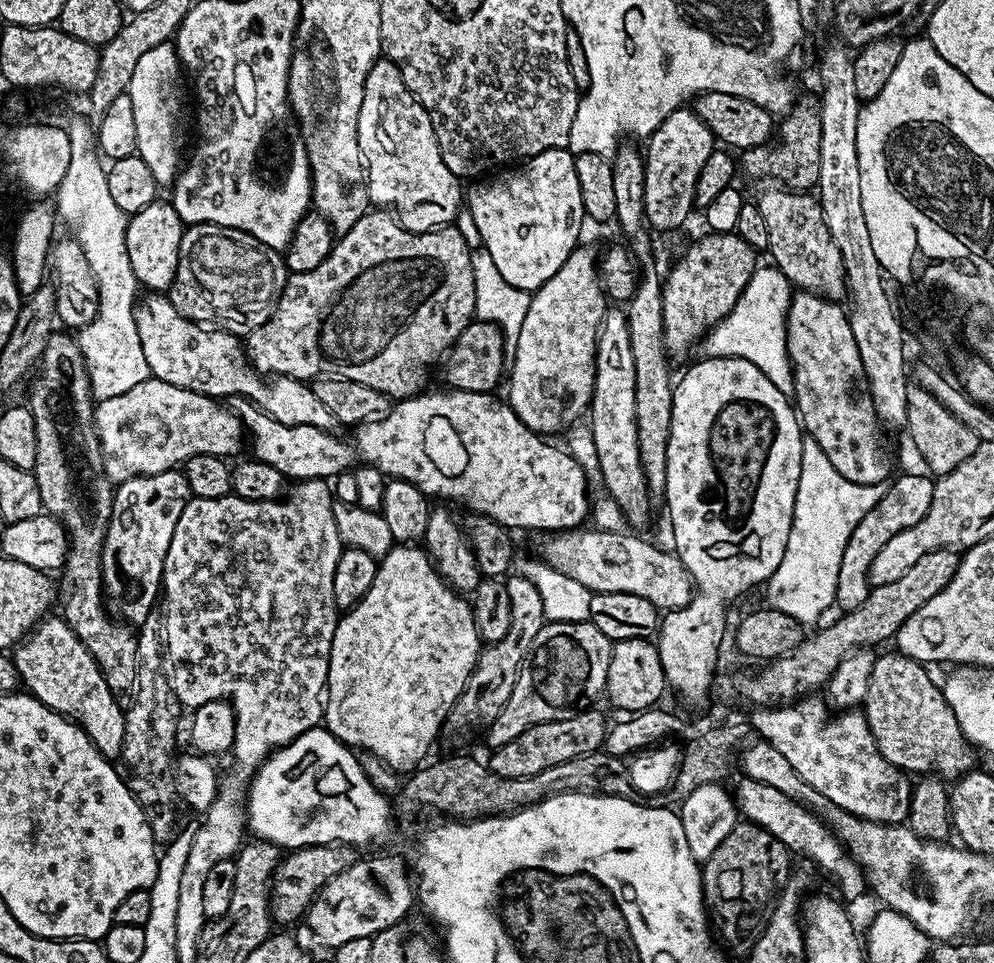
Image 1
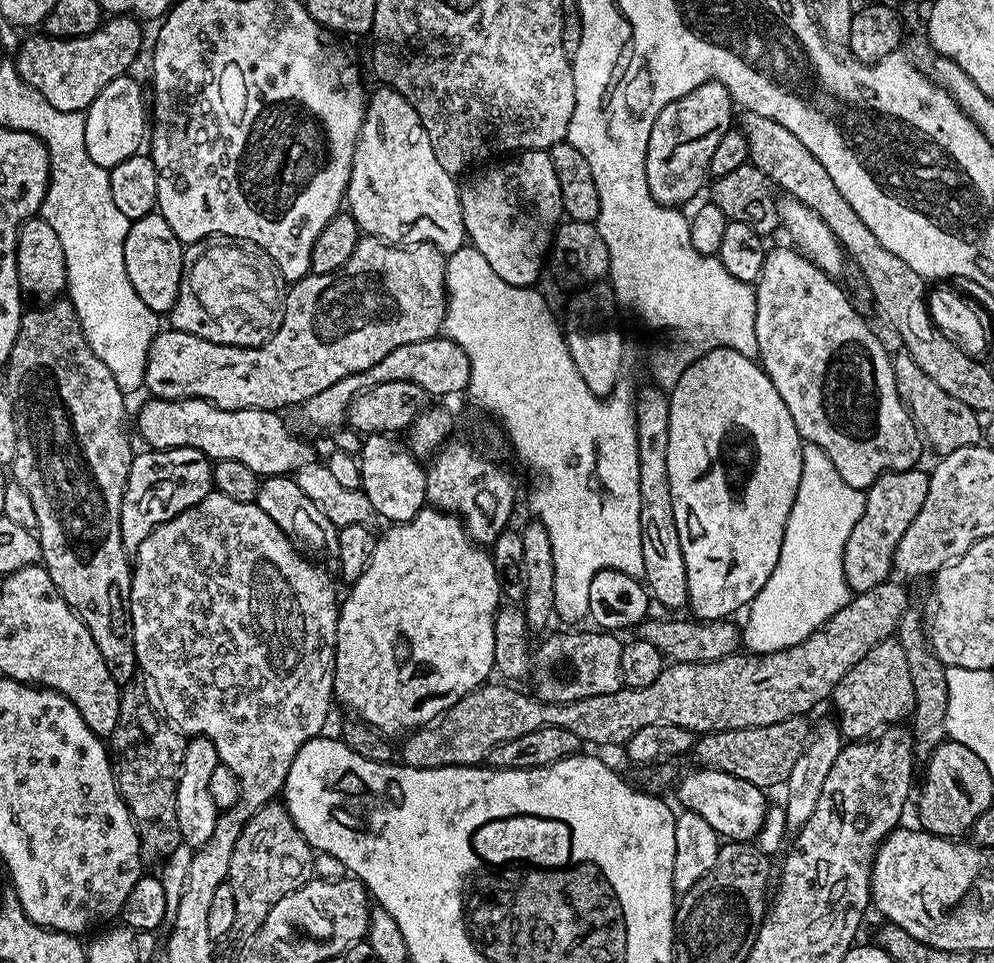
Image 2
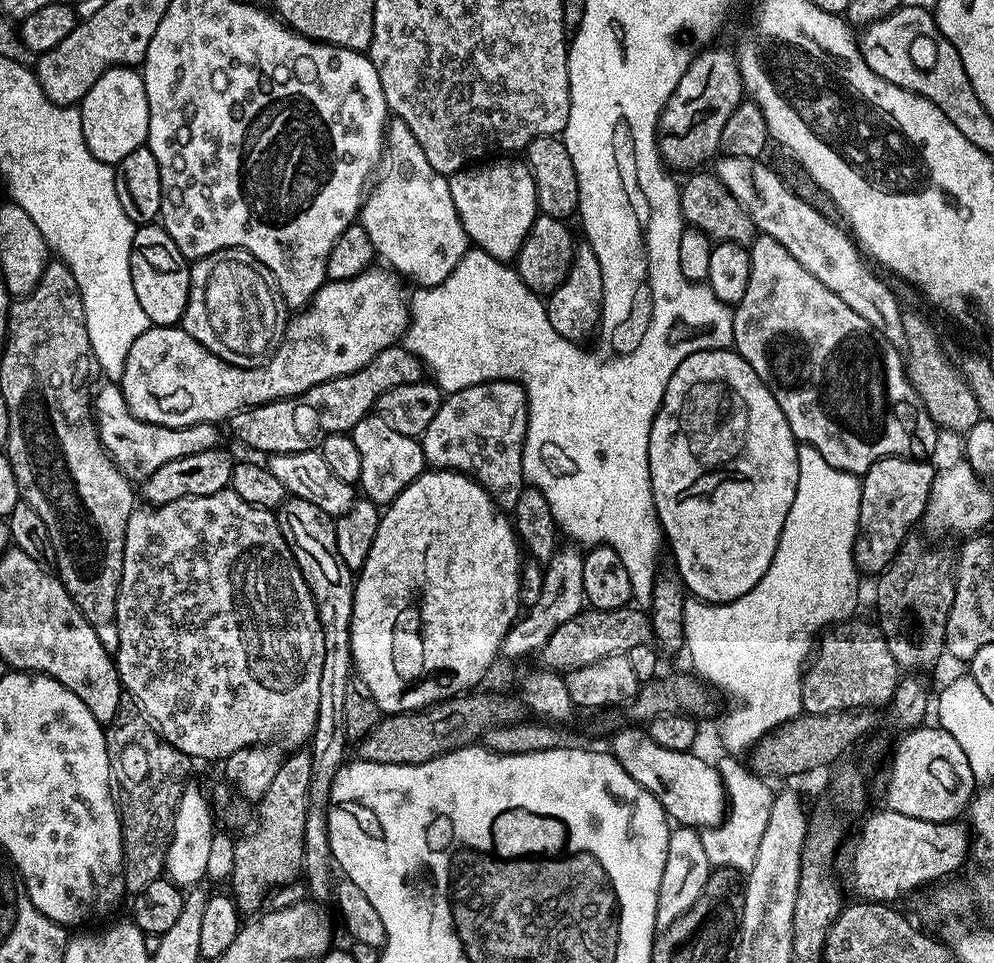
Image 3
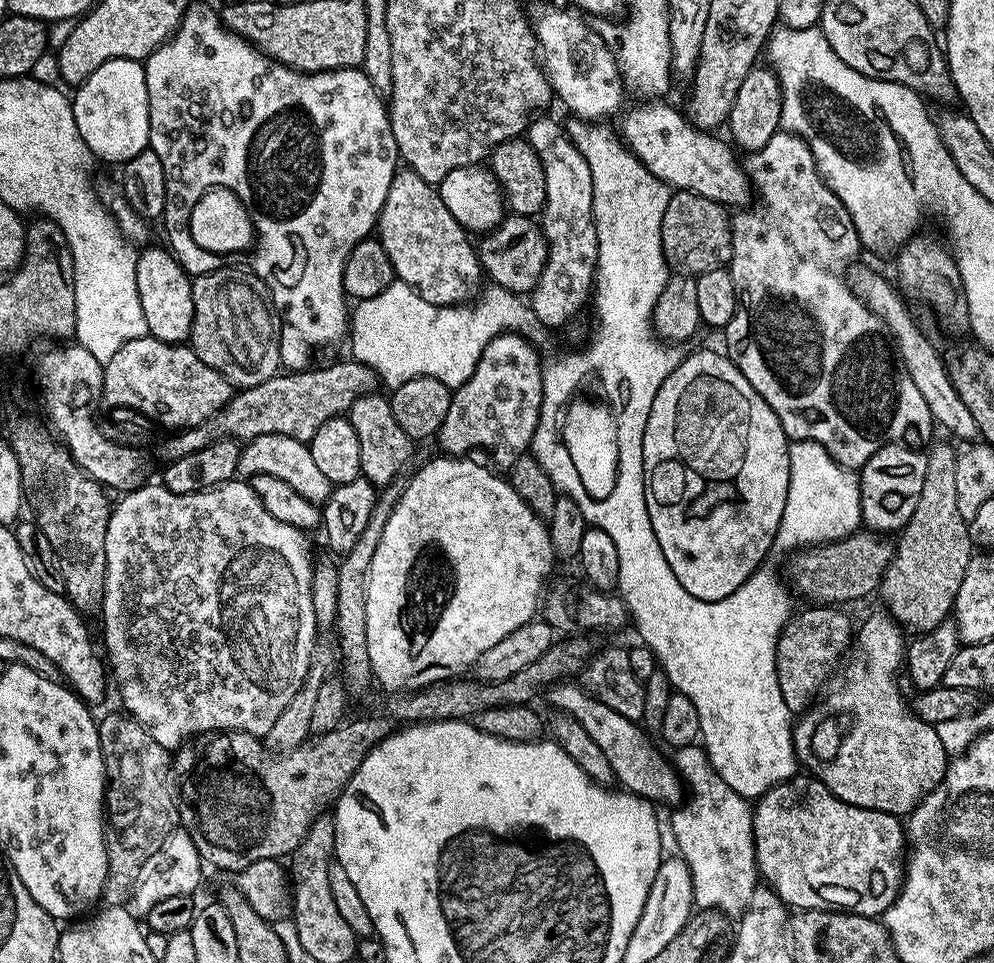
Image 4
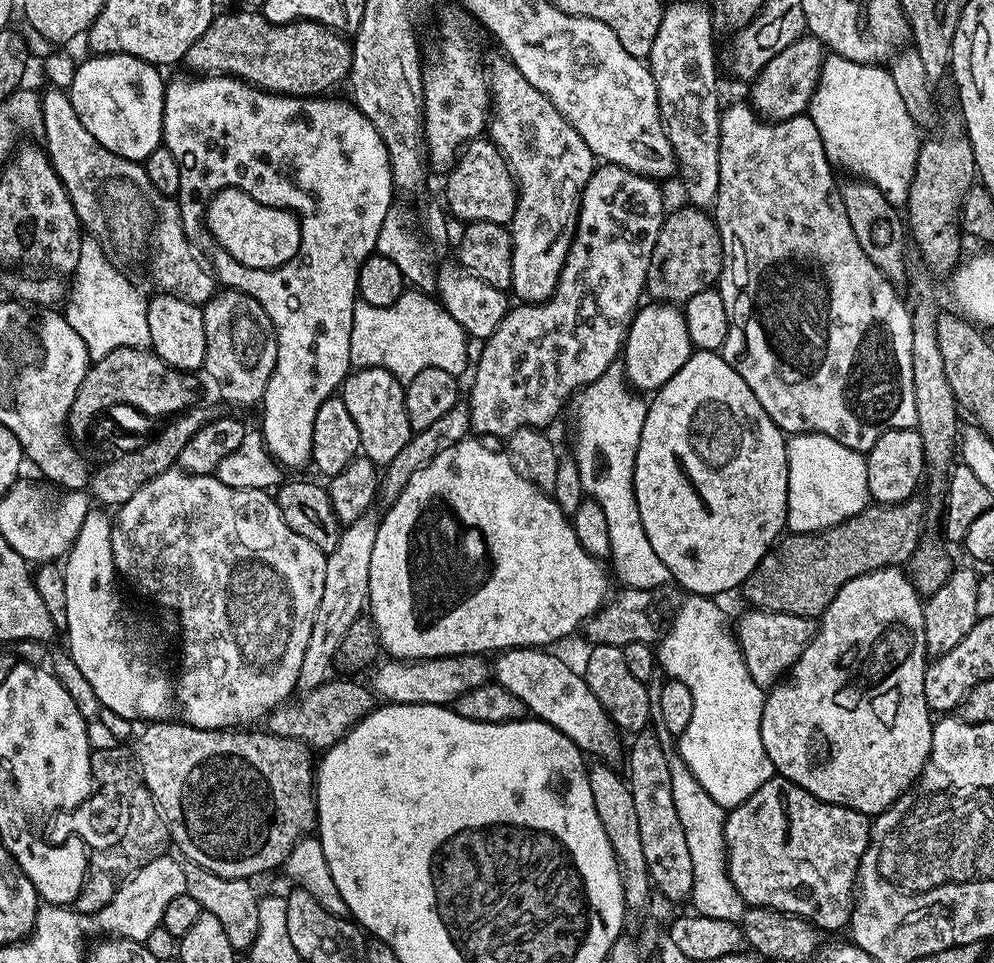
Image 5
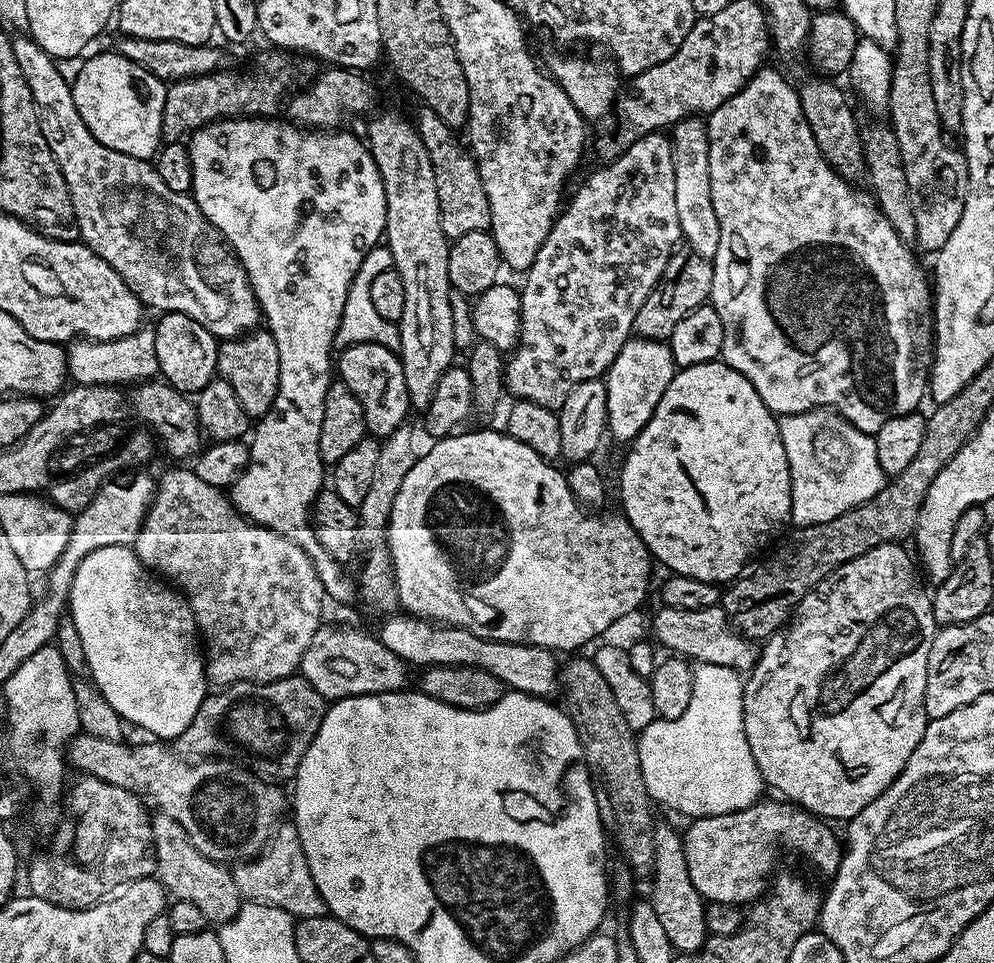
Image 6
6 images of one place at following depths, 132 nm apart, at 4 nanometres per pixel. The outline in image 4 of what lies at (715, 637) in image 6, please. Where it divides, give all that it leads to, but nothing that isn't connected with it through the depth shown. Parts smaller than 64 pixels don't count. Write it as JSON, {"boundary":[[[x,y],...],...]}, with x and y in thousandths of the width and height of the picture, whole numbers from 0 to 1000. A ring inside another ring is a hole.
{"boundary":[[[813,629],[810,636],[802,634],[793,645],[793,649],[787,654],[785,666],[781,672],[781,695],[783,696],[783,708],[787,712],[787,725],[791,725],[791,733],[799,741],[805,741],[818,730],[821,718],[829,710],[833,697],[837,694],[841,681],[848,682],[854,676],[859,664],[859,644],[852,640],[852,634],[841,629]]]}

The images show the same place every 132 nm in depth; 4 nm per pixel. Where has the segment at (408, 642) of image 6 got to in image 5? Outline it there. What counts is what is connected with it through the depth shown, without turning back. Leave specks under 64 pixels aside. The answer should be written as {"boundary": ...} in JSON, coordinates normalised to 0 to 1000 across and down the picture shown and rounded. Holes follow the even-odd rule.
{"boundary":[[[513,673],[504,676],[497,685],[498,709],[509,712],[513,721],[525,725],[532,740],[538,747],[548,748],[557,754],[577,775],[593,786],[604,791],[620,791],[624,785],[624,768],[622,757],[610,741],[608,734],[594,721],[594,712],[590,712],[587,701],[579,698],[567,685],[554,681],[554,676],[547,673]]]}

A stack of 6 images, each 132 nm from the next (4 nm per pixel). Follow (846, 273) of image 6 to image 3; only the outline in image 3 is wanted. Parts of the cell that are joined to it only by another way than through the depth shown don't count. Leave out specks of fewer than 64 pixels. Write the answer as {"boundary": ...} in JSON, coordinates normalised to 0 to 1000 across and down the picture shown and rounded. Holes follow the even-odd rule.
{"boundary":[[[762,244],[755,254],[755,294],[744,316],[739,317],[736,357],[744,371],[767,393],[779,409],[791,438],[805,461],[814,461],[848,490],[868,492],[892,474],[934,478],[942,469],[942,439],[930,425],[909,384],[909,370],[877,335],[859,326],[839,301],[831,301],[791,255],[779,247]]]}

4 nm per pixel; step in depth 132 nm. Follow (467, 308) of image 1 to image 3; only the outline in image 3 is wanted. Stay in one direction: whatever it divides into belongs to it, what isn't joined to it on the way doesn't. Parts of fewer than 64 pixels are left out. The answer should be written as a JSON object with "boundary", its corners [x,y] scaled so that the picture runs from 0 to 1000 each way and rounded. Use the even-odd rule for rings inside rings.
{"boundary":[[[375,276],[370,281],[360,285],[351,291],[330,291],[318,302],[310,319],[299,323],[295,327],[298,329],[295,332],[293,329],[289,333],[286,351],[283,353],[282,358],[278,360],[278,364],[275,366],[273,372],[259,382],[235,380],[231,376],[219,372],[214,366],[207,363],[207,359],[203,359],[195,351],[191,351],[191,347],[183,339],[151,339],[141,348],[139,355],[135,355],[135,359],[131,359],[131,368],[127,368],[127,384],[123,384],[123,393],[119,396],[121,408],[125,410],[125,416],[133,428],[133,433],[142,441],[158,440],[159,442],[171,442],[172,444],[195,442],[196,440],[217,440],[222,438],[221,436],[228,437],[237,428],[241,428],[245,424],[255,424],[261,420],[271,420],[277,415],[285,415],[287,411],[303,411],[308,405],[312,405],[324,397],[332,397],[341,390],[360,385],[364,380],[368,380],[368,376],[372,376],[384,363],[395,360],[405,350],[406,344],[410,342],[412,316],[408,310],[408,303],[406,307],[405,301],[402,300],[402,294],[404,294],[403,288],[397,281],[391,280],[386,276]]]}

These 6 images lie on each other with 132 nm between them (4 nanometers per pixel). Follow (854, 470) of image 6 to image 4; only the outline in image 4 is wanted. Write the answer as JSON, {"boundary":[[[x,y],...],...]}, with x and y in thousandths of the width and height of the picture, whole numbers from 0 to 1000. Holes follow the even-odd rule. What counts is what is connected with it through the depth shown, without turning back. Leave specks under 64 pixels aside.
{"boundary":[[[799,457],[793,462],[795,471],[795,505],[791,513],[791,530],[787,530],[787,542],[783,546],[780,572],[796,574],[798,571],[834,565],[837,561],[851,559],[866,547],[865,499],[862,491],[849,486],[823,459]]]}

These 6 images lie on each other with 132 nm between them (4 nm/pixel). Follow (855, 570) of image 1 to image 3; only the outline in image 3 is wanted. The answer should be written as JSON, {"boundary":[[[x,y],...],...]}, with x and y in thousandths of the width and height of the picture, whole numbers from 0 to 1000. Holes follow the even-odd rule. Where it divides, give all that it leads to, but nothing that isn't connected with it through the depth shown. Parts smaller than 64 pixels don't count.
{"boundary":[[[892,474],[865,498],[865,545],[861,551],[861,566],[857,577],[861,580],[866,595],[884,596],[903,575],[903,571],[913,560],[918,548],[927,543],[930,526],[938,508],[943,487],[937,486],[934,478],[920,478],[912,474]]]}

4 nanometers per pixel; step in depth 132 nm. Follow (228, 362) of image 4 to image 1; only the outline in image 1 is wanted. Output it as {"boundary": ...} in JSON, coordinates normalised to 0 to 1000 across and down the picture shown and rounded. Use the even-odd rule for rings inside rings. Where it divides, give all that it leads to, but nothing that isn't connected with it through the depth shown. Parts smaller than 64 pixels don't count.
{"boundary":[[[190,233],[186,236],[183,243],[183,251],[179,260],[179,280],[177,288],[173,294],[173,298],[169,300],[167,306],[169,313],[180,322],[189,332],[196,332],[206,339],[216,339],[220,344],[231,345],[235,349],[242,351],[248,350],[251,345],[260,343],[260,339],[264,339],[278,321],[278,313],[282,309],[282,302],[286,300],[288,290],[288,279],[286,276],[285,265],[277,258],[269,258],[264,251],[260,251],[260,247],[256,247],[252,243],[247,243],[243,239],[235,239],[227,235],[219,235],[218,233]]]}

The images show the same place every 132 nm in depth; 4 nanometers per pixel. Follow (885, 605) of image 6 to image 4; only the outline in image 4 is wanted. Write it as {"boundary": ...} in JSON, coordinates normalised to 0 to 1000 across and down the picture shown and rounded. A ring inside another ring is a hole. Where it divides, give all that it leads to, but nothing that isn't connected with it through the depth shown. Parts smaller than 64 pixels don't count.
{"boundary":[[[885,636],[871,641],[866,648],[864,645],[841,715],[826,731],[818,730],[800,749],[801,787],[847,833],[909,849],[950,811],[956,783],[948,775],[941,755],[922,744],[911,723],[901,715],[901,697],[906,697],[911,685],[911,660],[896,640]]]}

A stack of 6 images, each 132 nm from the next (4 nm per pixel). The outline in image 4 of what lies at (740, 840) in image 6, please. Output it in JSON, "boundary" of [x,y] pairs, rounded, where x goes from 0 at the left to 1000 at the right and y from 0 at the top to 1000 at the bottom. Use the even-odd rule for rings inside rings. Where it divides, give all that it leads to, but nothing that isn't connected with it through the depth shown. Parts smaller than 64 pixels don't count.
{"boundary":[[[802,804],[796,810],[780,814],[760,832],[757,847],[764,909],[794,944],[832,941],[837,945],[885,953],[901,936],[907,917],[907,890],[911,885],[911,860],[906,848],[847,833],[816,804]]]}

